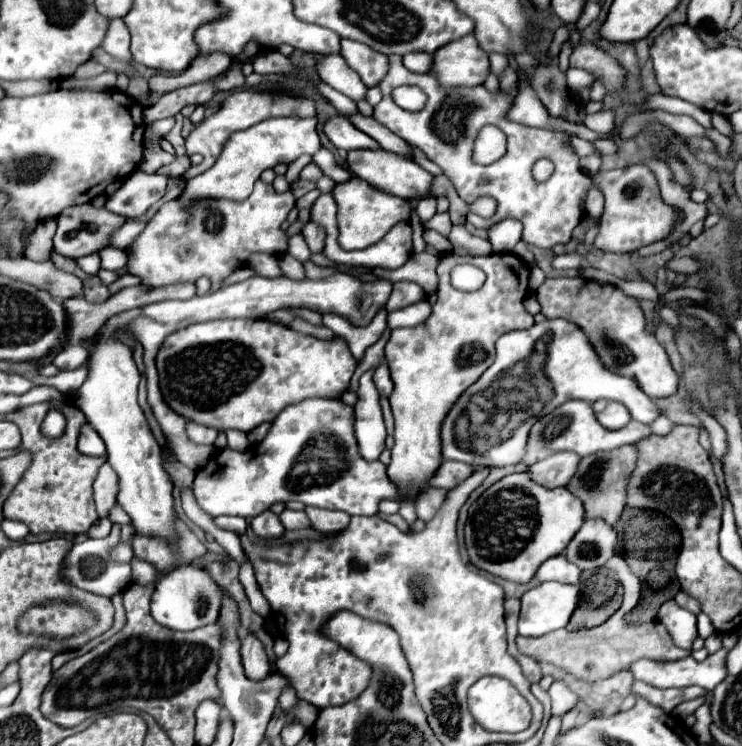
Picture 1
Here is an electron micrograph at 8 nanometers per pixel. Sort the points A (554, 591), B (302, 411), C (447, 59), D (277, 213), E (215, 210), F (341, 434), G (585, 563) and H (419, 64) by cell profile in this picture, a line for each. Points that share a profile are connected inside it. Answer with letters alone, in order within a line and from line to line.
A
B F
C
D E
G
H

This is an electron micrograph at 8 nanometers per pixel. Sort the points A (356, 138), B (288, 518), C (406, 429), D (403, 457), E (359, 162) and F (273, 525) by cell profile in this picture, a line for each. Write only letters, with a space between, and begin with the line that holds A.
A
B
C D
E
F

